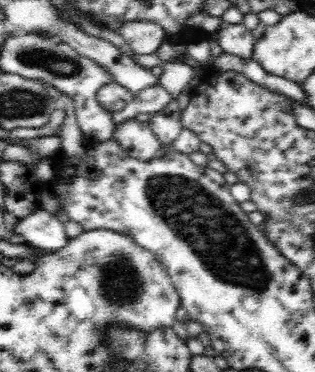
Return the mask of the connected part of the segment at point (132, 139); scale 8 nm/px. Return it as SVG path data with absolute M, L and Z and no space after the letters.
M130 118L120 122L113 129L115 139L130 158L148 160L156 159L160 153L161 143L158 136L150 129L148 122Z

